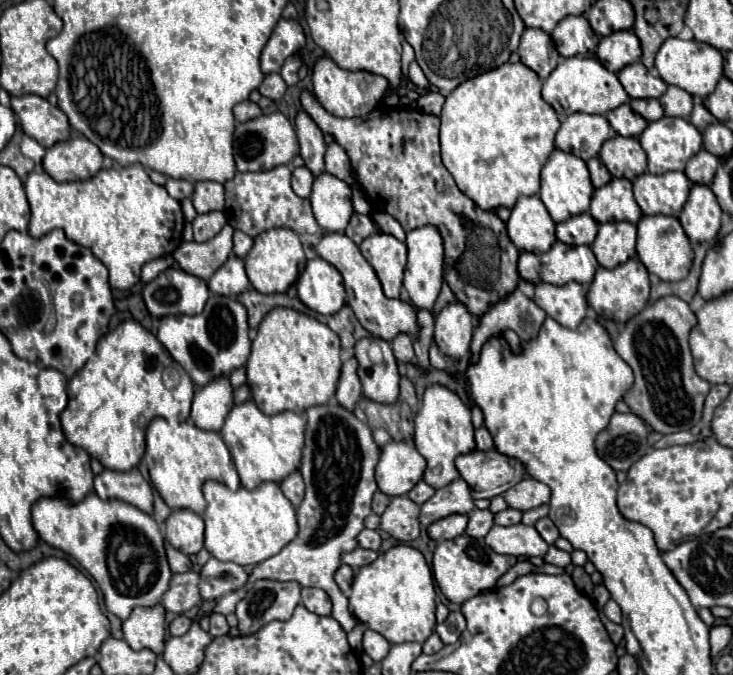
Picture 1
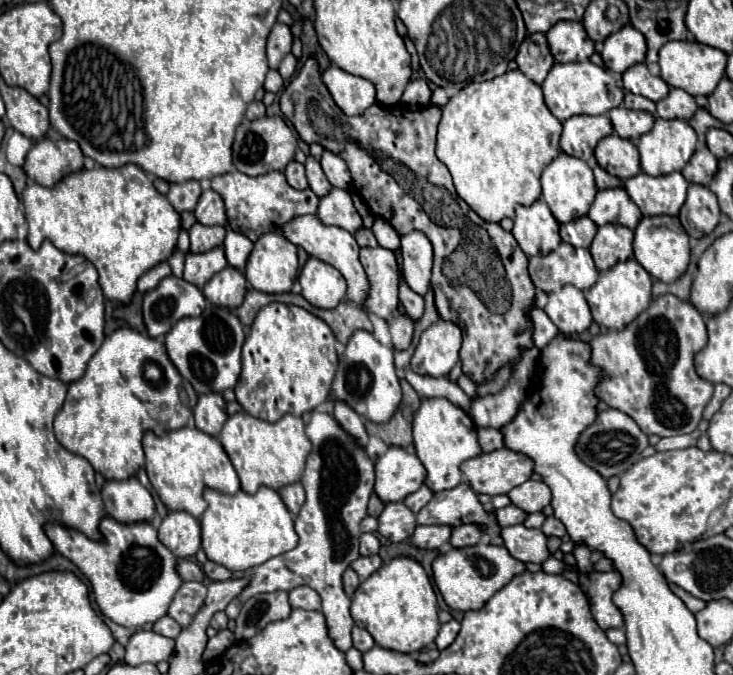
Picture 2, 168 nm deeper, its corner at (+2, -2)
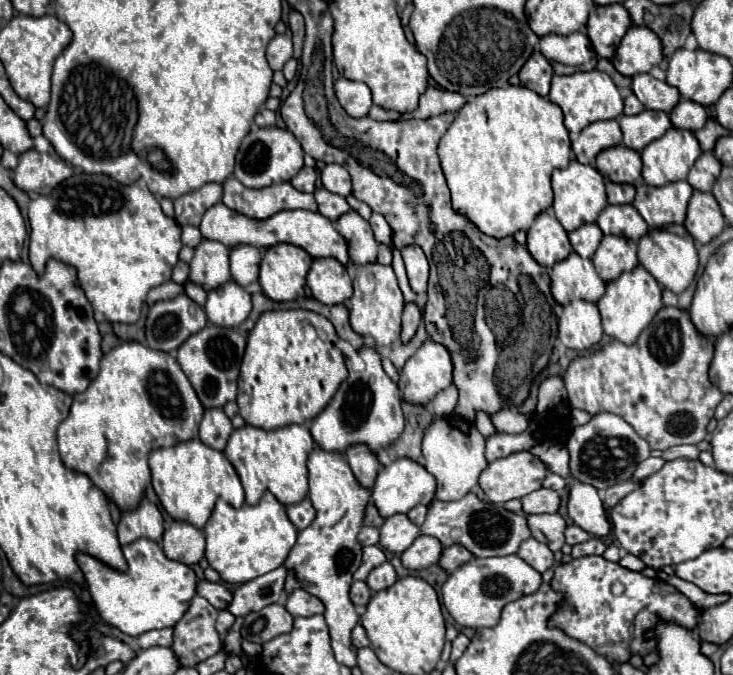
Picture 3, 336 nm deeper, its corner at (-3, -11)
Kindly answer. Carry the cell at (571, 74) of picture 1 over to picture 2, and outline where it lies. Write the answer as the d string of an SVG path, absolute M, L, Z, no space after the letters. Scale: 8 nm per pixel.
M592 61L582 63L556 63L554 71L542 83L542 91L546 97L546 105L554 117L566 121L574 115L604 115L610 109L618 107L624 99L624 91L616 87L610 73Z

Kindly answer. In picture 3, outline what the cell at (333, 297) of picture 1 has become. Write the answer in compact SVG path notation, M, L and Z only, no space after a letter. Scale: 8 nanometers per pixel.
M317 258L307 274L307 286L315 300L325 306L343 304L351 298L353 286L349 272L333 258Z

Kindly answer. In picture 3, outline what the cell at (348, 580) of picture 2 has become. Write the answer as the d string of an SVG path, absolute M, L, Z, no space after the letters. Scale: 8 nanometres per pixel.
M353 582L351 584L351 602L355 606L367 606L369 598L371 598L371 590L365 582Z

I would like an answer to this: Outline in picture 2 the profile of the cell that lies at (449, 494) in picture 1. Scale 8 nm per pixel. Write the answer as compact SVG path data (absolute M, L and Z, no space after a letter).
M460 483L454 489L434 493L434 499L416 515L420 525L480 525L486 535L490 535L492 545L502 545L500 525L494 511L484 511L476 493L468 483Z

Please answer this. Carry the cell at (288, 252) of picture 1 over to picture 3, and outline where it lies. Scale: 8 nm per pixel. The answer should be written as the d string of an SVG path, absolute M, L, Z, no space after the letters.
M275 244L265 250L259 270L263 294L275 302L295 300L305 290L311 256L293 244Z

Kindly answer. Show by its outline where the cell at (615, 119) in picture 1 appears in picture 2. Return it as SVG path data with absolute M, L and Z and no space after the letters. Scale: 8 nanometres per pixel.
M616 107L608 113L608 117L612 119L614 131L630 141L638 141L640 135L648 133L654 127L656 117L648 111L630 111L626 107Z

